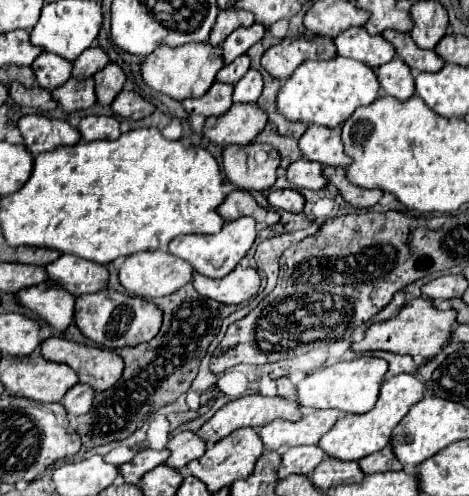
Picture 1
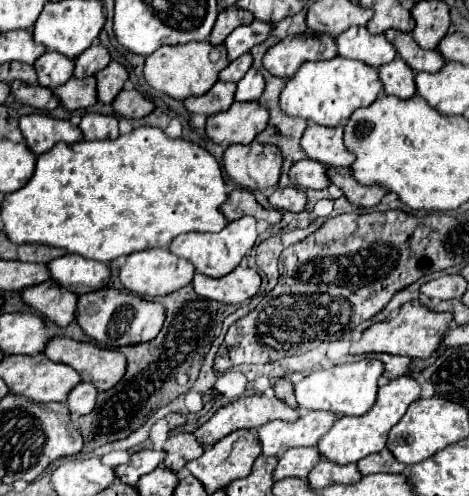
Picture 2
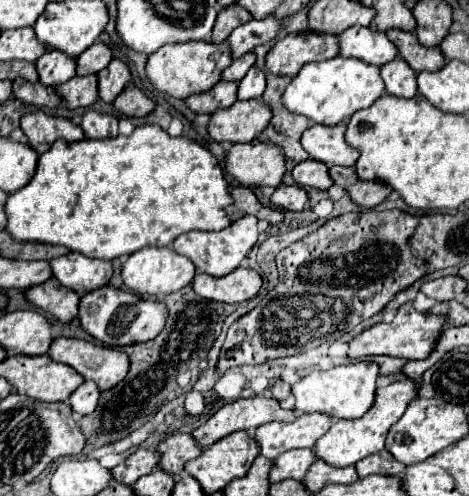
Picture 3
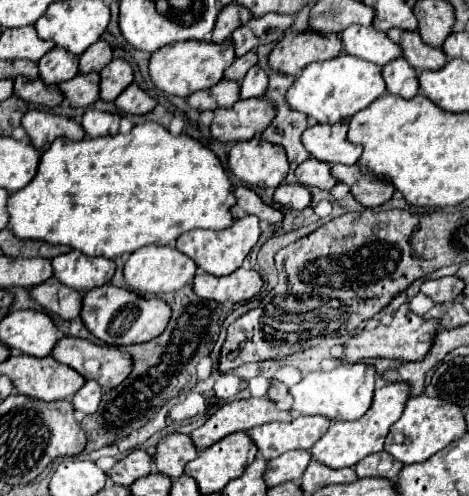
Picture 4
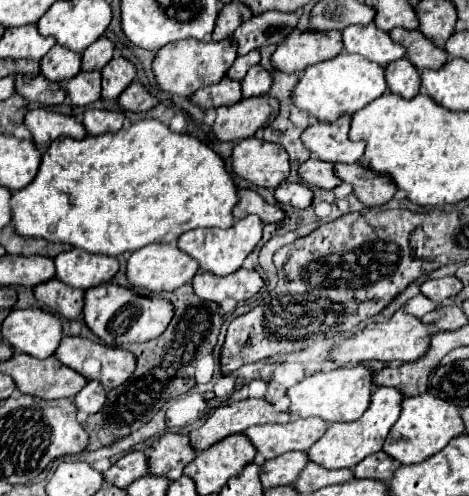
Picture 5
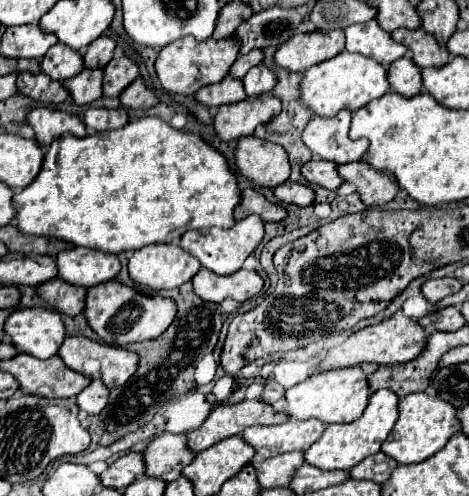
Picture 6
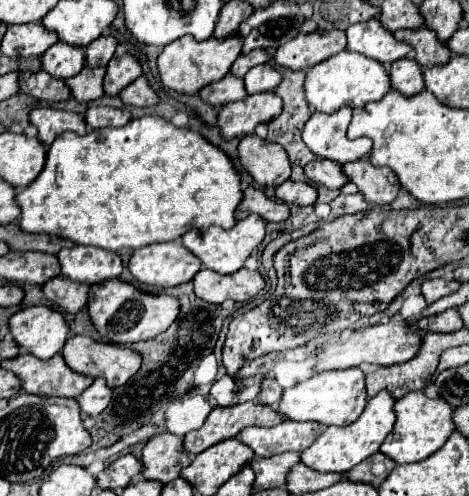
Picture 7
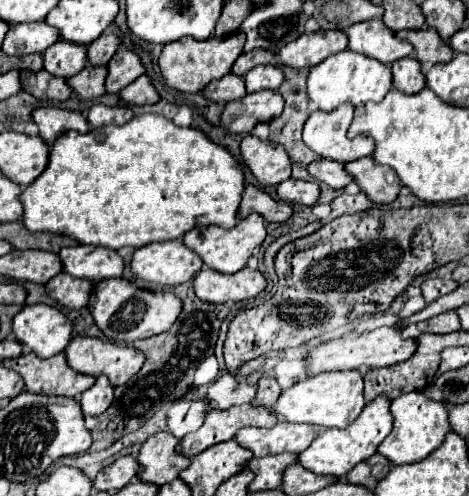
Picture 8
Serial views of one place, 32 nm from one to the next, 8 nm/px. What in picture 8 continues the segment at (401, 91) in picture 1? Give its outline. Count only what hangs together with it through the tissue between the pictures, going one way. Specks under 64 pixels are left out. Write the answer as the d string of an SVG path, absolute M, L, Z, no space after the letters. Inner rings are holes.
M416 58L396 60L392 64L392 84L404 94L418 94L426 86L420 62Z

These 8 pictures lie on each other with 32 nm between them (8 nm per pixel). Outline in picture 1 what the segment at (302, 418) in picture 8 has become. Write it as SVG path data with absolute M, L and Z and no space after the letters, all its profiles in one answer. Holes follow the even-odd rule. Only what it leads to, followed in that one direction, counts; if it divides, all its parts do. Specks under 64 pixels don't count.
M360 356L354 360L336 362L324 370L316 370L316 372L308 374L298 384L300 406L338 408L340 412L348 412L348 414L364 414L376 404L386 372L388 372L388 362L382 358L376 358L376 356L368 356L368 358Z

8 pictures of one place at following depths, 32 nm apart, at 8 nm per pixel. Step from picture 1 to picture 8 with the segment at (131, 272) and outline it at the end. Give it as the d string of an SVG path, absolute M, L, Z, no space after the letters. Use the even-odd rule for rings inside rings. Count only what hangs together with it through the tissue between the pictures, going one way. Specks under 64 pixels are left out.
M182 240L152 242L134 252L130 268L144 282L176 286L192 280L200 272L202 260Z

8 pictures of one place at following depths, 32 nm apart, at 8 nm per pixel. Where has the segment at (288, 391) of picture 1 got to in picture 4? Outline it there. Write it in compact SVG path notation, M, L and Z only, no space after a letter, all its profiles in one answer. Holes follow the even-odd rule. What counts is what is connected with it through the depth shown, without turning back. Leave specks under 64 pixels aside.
M272 380L270 382L270 388L268 388L268 398L274 400L276 404L280 404L282 410L290 410L292 406L292 396L288 392L288 386L278 382L278 380Z

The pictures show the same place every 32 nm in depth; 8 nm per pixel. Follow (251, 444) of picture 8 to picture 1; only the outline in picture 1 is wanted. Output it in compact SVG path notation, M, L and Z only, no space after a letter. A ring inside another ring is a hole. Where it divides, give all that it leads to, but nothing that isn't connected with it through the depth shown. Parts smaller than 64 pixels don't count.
M314 410L314 414L304 416L298 422L274 420L266 424L258 434L264 442L266 450L280 450L282 444L298 446L298 444L318 444L324 432L328 432L340 414L336 410ZM324 426L324 428L320 428Z

